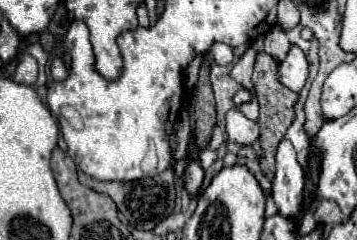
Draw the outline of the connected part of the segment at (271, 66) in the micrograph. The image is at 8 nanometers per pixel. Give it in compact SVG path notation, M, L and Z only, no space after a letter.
M257 53L257 59L255 59L255 71L253 71L253 85L255 85L255 95L259 99L259 105L261 105L261 111L259 111L259 119L257 119L257 125L261 129L261 135L259 135L259 143L261 143L261 151L263 155L259 157L259 165L261 165L261 171L263 175L273 181L275 177L275 149L277 149L277 143L283 139L285 131L289 129L289 125L293 123L295 119L295 103L299 99L299 93L287 89L285 85L281 85L281 81L277 79L277 61L267 55L267 53Z

